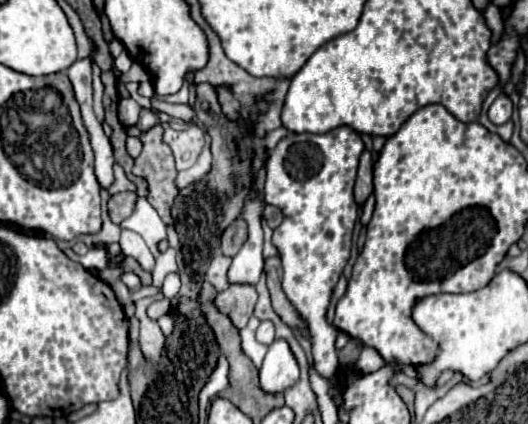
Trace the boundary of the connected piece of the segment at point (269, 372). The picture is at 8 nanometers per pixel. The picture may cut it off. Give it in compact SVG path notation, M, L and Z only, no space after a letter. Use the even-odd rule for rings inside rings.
M275 340L259 370L261 390L265 394L283 394L299 380L299 366L285 340Z

